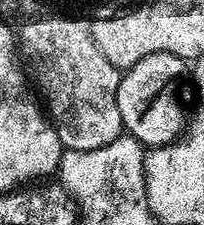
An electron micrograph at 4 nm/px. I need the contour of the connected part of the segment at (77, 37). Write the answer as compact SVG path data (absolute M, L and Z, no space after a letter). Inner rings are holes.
M34 17L25 27L22 28L21 34L19 30L19 50L22 55L30 54L33 62L37 65L37 86L41 89L40 97L43 99L44 109L47 111L48 117L53 123L53 127L57 129L57 135L65 150L94 150L95 148L103 148L107 144L111 144L115 139L122 137L123 127L121 125L121 117L119 116L119 100L117 93L119 92L119 84L121 83L122 71L115 68L115 64L111 64L111 60L107 60L107 56L103 56L103 52L99 52L99 44L95 44L95 36L91 36L89 31L90 23L80 22L77 18L41 18Z

